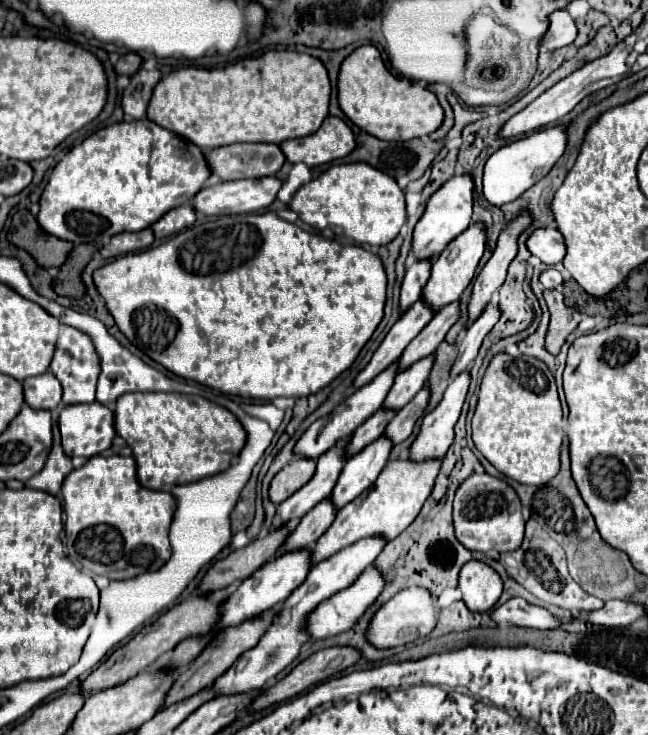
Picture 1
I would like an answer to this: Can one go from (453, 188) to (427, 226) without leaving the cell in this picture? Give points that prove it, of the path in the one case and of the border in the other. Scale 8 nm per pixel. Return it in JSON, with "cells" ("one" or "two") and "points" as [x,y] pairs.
{"cells":"one","points":[[449,210]]}

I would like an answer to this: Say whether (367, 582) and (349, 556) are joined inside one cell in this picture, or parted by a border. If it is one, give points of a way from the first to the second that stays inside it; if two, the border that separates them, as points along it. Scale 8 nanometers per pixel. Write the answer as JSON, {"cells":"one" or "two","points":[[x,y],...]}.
{"cells":"two","points":[[329,597],[349,587],[358,578],[358,575],[362,574],[362,571],[365,571],[374,564]]}

